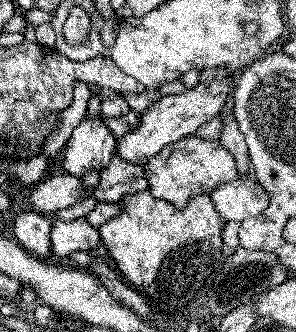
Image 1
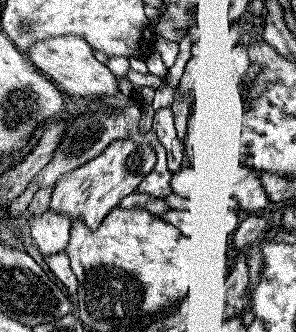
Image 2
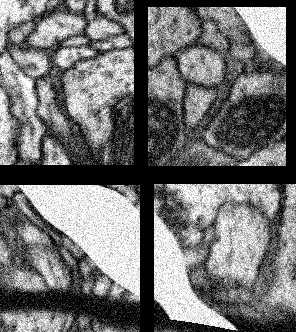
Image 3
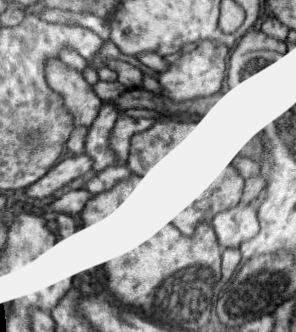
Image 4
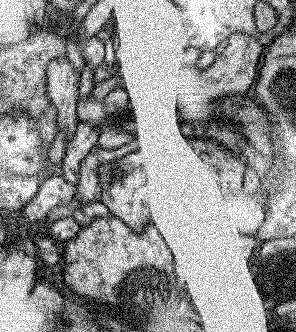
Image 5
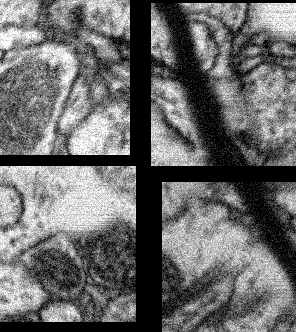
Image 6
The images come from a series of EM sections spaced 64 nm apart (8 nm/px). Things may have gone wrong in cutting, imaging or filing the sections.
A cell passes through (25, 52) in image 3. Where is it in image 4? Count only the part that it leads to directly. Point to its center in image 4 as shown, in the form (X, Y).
(68, 228)

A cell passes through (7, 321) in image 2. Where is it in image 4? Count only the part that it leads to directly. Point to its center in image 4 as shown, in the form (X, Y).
(257, 329)

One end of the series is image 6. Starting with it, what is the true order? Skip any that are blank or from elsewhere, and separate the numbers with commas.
6, 1, 4, 5, 2, 3

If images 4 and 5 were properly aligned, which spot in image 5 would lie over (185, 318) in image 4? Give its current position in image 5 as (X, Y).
(147, 316)

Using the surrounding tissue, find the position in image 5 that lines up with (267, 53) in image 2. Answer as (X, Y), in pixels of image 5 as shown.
(26, 54)

